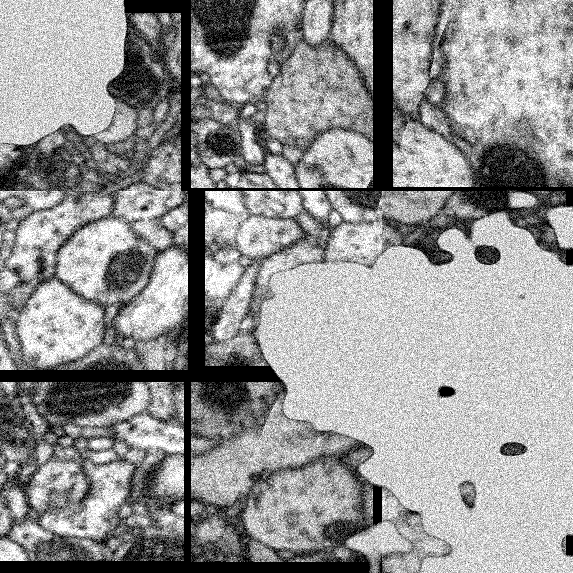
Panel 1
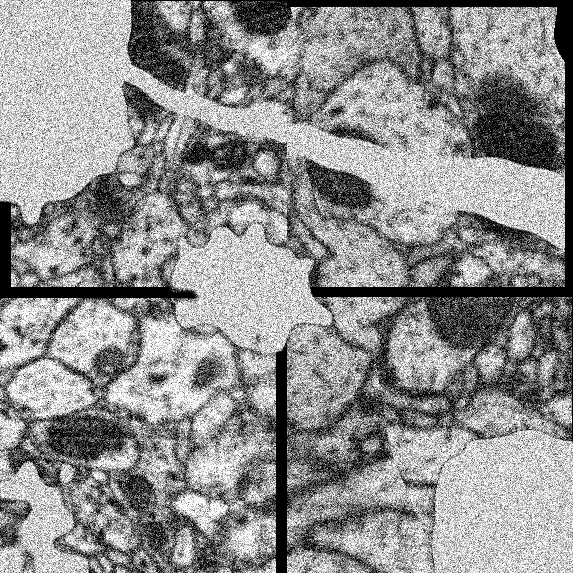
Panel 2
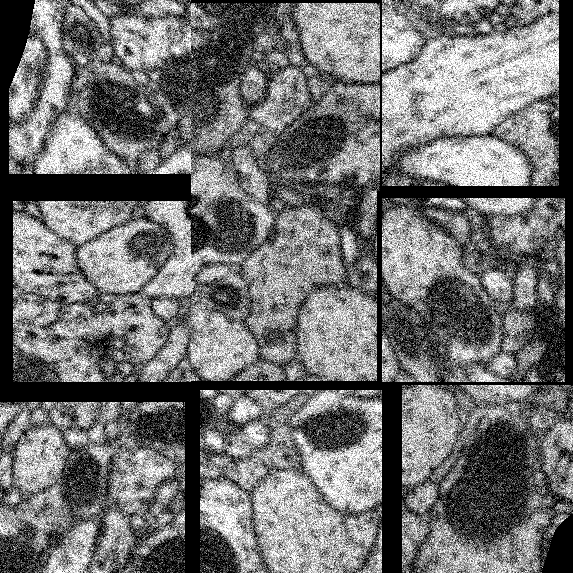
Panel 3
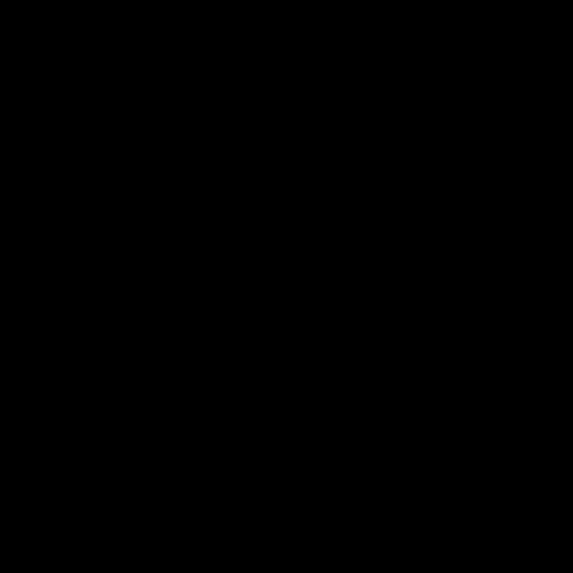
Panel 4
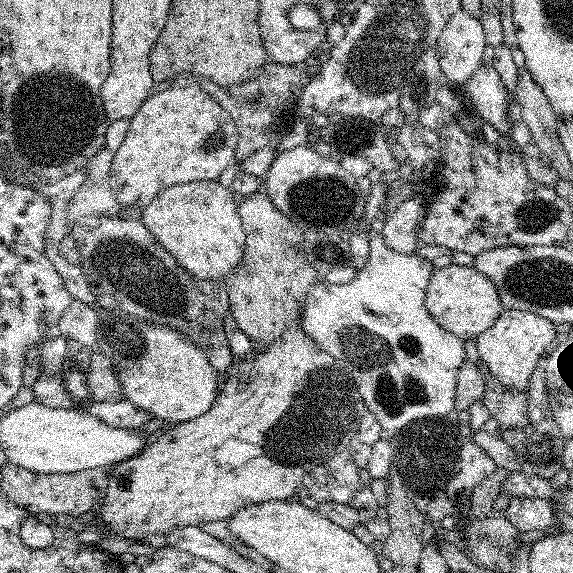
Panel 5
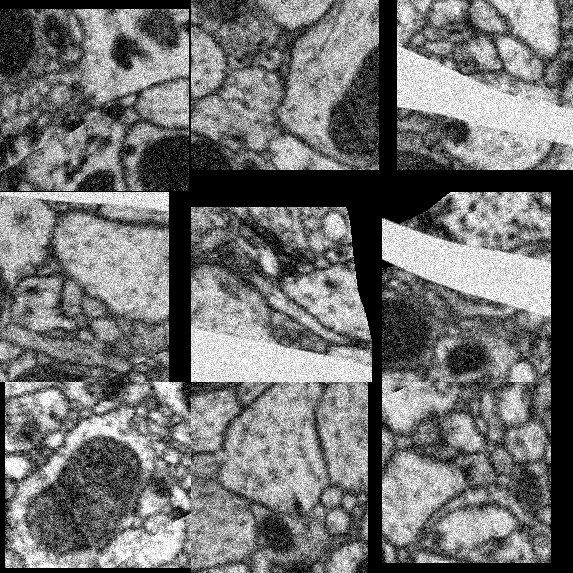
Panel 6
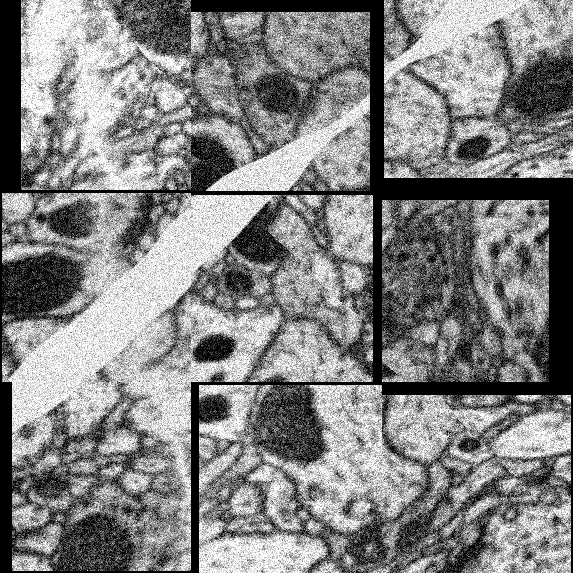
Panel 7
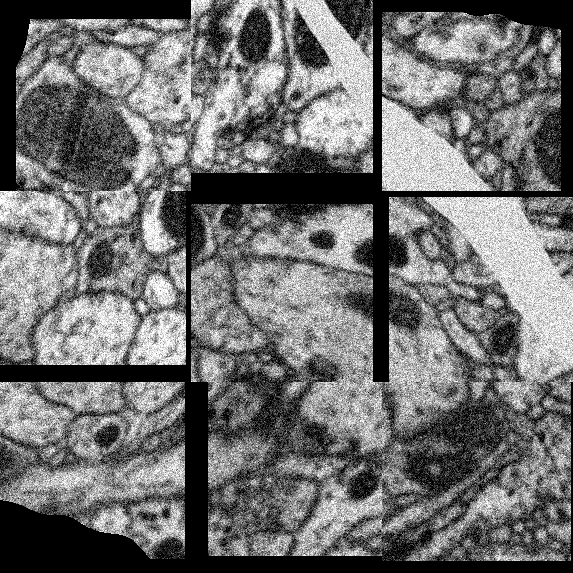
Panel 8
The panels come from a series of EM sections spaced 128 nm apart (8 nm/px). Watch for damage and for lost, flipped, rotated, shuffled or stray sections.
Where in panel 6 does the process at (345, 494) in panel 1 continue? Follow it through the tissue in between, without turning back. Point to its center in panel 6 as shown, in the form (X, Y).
(145, 271)

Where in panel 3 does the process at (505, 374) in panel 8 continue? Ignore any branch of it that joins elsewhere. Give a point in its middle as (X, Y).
(287, 100)

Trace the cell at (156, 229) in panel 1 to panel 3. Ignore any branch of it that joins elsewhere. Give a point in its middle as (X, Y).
(70, 333)

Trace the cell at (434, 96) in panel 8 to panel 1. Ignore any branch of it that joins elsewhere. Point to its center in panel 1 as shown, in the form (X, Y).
(58, 327)

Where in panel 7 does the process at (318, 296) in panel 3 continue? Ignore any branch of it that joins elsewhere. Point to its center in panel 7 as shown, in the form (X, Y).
(367, 222)

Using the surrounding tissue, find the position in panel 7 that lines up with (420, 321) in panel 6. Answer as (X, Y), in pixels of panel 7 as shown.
(534, 123)

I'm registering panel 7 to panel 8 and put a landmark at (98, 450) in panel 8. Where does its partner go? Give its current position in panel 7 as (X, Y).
(486, 148)

